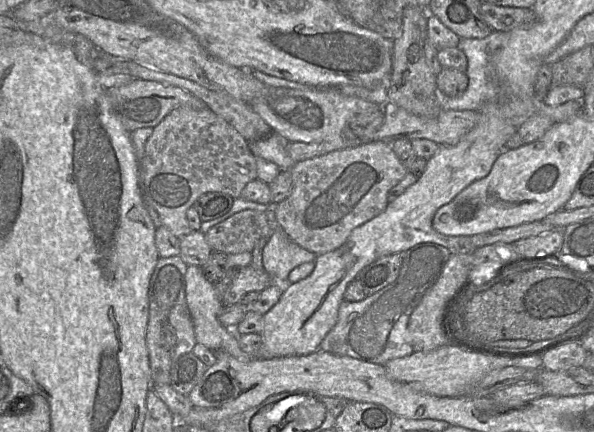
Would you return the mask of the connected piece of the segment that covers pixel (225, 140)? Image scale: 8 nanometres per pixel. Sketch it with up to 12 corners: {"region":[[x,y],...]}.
{"region":[[205,108],[171,111],[145,145],[144,204],[178,239],[208,192],[257,179],[247,141]]}

